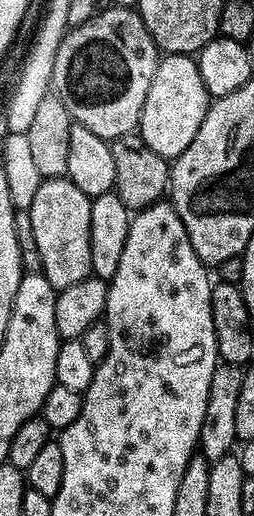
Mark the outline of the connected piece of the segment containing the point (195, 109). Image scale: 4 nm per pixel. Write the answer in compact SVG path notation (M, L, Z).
M163 55L156 66L156 74L152 74L148 98L144 98L137 135L148 146L152 146L156 154L167 158L184 154L184 150L188 150L188 142L196 138L196 130L200 130L200 122L204 122L204 114L211 103L212 98L206 92L197 59L193 55Z

